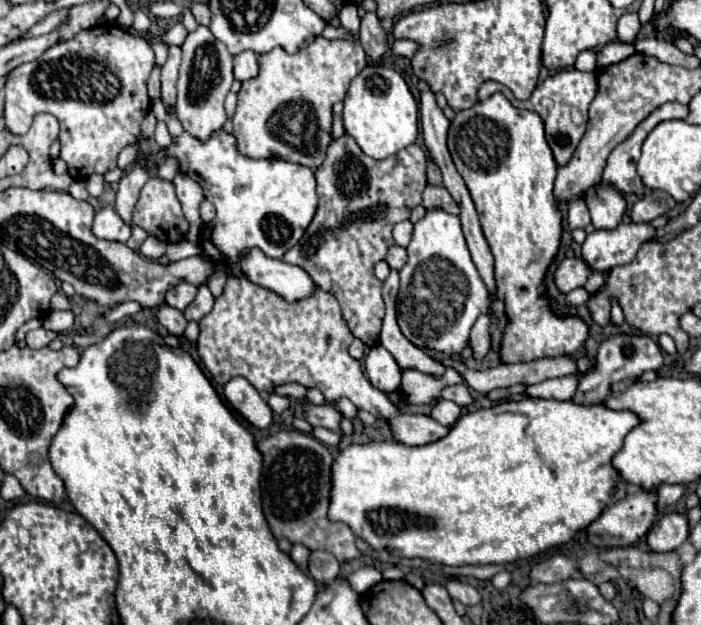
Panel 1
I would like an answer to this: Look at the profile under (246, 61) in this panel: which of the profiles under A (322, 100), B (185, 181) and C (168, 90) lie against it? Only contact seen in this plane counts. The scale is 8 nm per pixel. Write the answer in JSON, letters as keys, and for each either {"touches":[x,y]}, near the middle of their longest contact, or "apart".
{"A":{"touches":[257,72]},"B":"apart","C":"apart"}

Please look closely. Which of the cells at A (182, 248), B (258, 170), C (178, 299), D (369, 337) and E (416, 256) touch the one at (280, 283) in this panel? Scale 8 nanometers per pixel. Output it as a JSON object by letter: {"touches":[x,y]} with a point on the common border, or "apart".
{"A":"apart","B":{"touches":[261,251]},"C":"apart","D":{"touches":[302,269]},"E":"apart"}

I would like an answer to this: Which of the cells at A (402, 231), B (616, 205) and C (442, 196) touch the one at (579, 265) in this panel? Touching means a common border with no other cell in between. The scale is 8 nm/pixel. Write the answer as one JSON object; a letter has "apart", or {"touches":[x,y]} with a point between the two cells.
{"A":"apart","B":"apart","C":"apart"}

